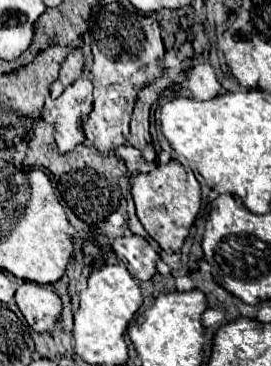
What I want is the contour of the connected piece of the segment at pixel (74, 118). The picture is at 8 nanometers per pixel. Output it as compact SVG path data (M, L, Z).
M76 79L53 102L50 117L55 122L54 139L58 151L68 153L86 141L82 123L84 117L92 111L92 83L88 79Z

